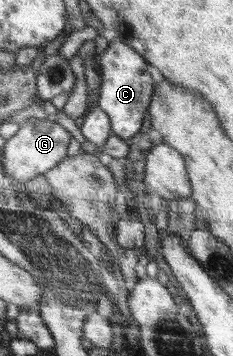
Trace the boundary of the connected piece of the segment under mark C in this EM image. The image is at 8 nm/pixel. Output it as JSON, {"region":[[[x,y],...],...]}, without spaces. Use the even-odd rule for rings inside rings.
{"region":[[[111,39],[101,53],[100,68],[102,83],[98,89],[100,109],[106,112],[111,123],[111,133],[124,140],[136,135],[142,127],[142,119],[151,105],[152,77],[146,61],[129,44]]]}

